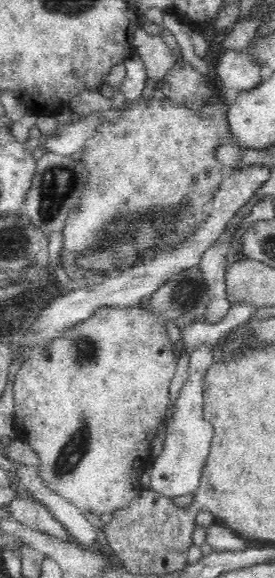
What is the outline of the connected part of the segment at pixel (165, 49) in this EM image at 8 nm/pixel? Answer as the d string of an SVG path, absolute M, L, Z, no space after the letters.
M143 27L135 31L134 47L146 66L147 78L157 83L154 90L158 95L159 88L165 82L169 68L186 56L179 54L172 57L169 47L161 39L161 36L149 34Z

